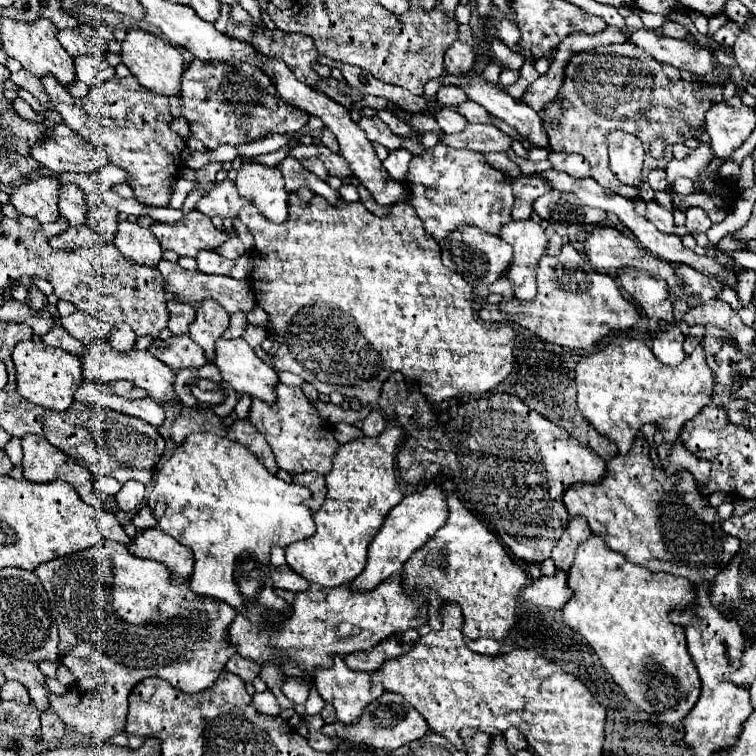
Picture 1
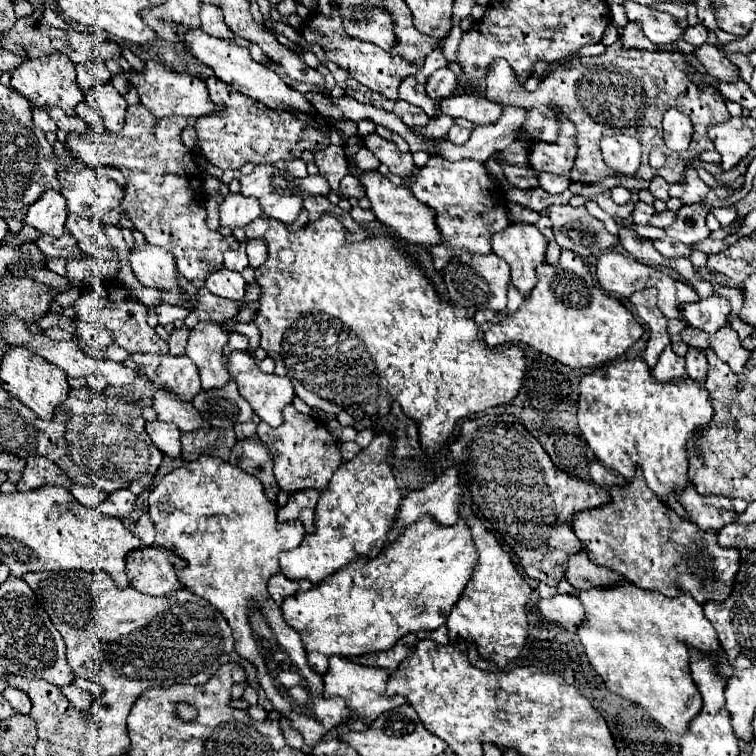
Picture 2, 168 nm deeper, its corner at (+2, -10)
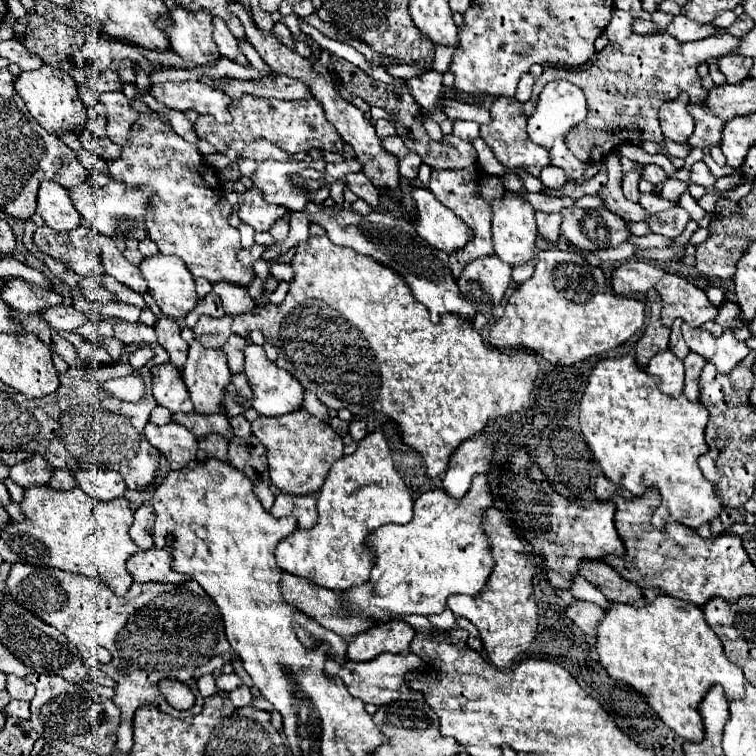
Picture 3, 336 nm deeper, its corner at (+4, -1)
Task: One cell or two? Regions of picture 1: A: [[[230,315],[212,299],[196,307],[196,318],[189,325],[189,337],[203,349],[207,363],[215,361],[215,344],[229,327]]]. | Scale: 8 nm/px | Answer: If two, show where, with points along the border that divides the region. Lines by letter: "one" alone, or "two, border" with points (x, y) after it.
A: one

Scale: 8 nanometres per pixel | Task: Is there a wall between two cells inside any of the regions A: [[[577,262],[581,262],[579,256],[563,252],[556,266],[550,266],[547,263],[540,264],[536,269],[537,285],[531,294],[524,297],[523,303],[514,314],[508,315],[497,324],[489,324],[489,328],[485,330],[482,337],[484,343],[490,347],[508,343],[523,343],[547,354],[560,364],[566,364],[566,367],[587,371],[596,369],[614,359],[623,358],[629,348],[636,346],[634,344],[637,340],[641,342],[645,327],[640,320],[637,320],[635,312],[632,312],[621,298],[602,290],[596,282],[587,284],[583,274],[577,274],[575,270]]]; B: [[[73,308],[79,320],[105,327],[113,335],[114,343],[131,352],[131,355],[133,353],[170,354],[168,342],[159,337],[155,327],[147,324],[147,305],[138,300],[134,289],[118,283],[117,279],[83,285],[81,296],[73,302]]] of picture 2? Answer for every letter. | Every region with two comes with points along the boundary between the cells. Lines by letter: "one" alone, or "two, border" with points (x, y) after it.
A: one
B: one

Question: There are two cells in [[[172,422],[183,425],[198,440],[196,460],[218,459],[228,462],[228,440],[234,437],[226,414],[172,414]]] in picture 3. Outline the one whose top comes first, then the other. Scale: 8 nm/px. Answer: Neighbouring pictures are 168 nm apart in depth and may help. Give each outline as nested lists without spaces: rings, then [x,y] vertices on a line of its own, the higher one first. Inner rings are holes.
[[[194,411],[190,414],[172,414],[172,422],[186,427],[197,440],[212,434],[222,435],[226,440],[234,437],[226,414],[198,415]]]
[[[212,434],[205,439],[198,440],[196,460],[206,462],[206,459],[218,459],[219,462],[228,462],[228,440],[222,435]]]

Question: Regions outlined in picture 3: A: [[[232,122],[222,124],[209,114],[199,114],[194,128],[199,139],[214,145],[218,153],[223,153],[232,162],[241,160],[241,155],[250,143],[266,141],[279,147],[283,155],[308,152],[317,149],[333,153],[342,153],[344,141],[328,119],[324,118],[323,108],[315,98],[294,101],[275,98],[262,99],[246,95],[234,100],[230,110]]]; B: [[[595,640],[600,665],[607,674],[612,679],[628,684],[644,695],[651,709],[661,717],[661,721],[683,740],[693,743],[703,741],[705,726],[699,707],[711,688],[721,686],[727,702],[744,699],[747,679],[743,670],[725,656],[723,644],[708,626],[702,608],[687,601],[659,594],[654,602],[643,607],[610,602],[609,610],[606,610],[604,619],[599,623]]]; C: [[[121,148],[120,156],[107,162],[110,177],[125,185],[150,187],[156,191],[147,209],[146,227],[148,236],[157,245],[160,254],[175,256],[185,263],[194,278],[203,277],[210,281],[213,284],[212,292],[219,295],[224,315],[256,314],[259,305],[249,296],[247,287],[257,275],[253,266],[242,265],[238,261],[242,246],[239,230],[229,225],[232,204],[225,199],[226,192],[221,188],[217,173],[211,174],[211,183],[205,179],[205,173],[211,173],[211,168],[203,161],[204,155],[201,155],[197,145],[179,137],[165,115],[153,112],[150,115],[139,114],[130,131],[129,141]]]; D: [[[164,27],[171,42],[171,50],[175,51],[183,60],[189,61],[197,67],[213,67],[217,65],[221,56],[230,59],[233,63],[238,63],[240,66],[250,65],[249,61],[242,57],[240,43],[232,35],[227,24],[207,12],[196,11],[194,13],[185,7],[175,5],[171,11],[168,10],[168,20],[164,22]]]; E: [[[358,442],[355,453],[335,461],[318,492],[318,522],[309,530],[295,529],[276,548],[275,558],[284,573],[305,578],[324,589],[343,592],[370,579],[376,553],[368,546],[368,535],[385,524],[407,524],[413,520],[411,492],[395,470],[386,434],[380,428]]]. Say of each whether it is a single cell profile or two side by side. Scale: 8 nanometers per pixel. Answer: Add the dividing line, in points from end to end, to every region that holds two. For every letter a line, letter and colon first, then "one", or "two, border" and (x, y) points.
A: one
B: one
C: two, border (213, 284), (215, 282), (227, 281), (246, 288)
D: two, border (213, 16), (211, 20), (213, 27), (212, 37), (221, 55)
E: one

